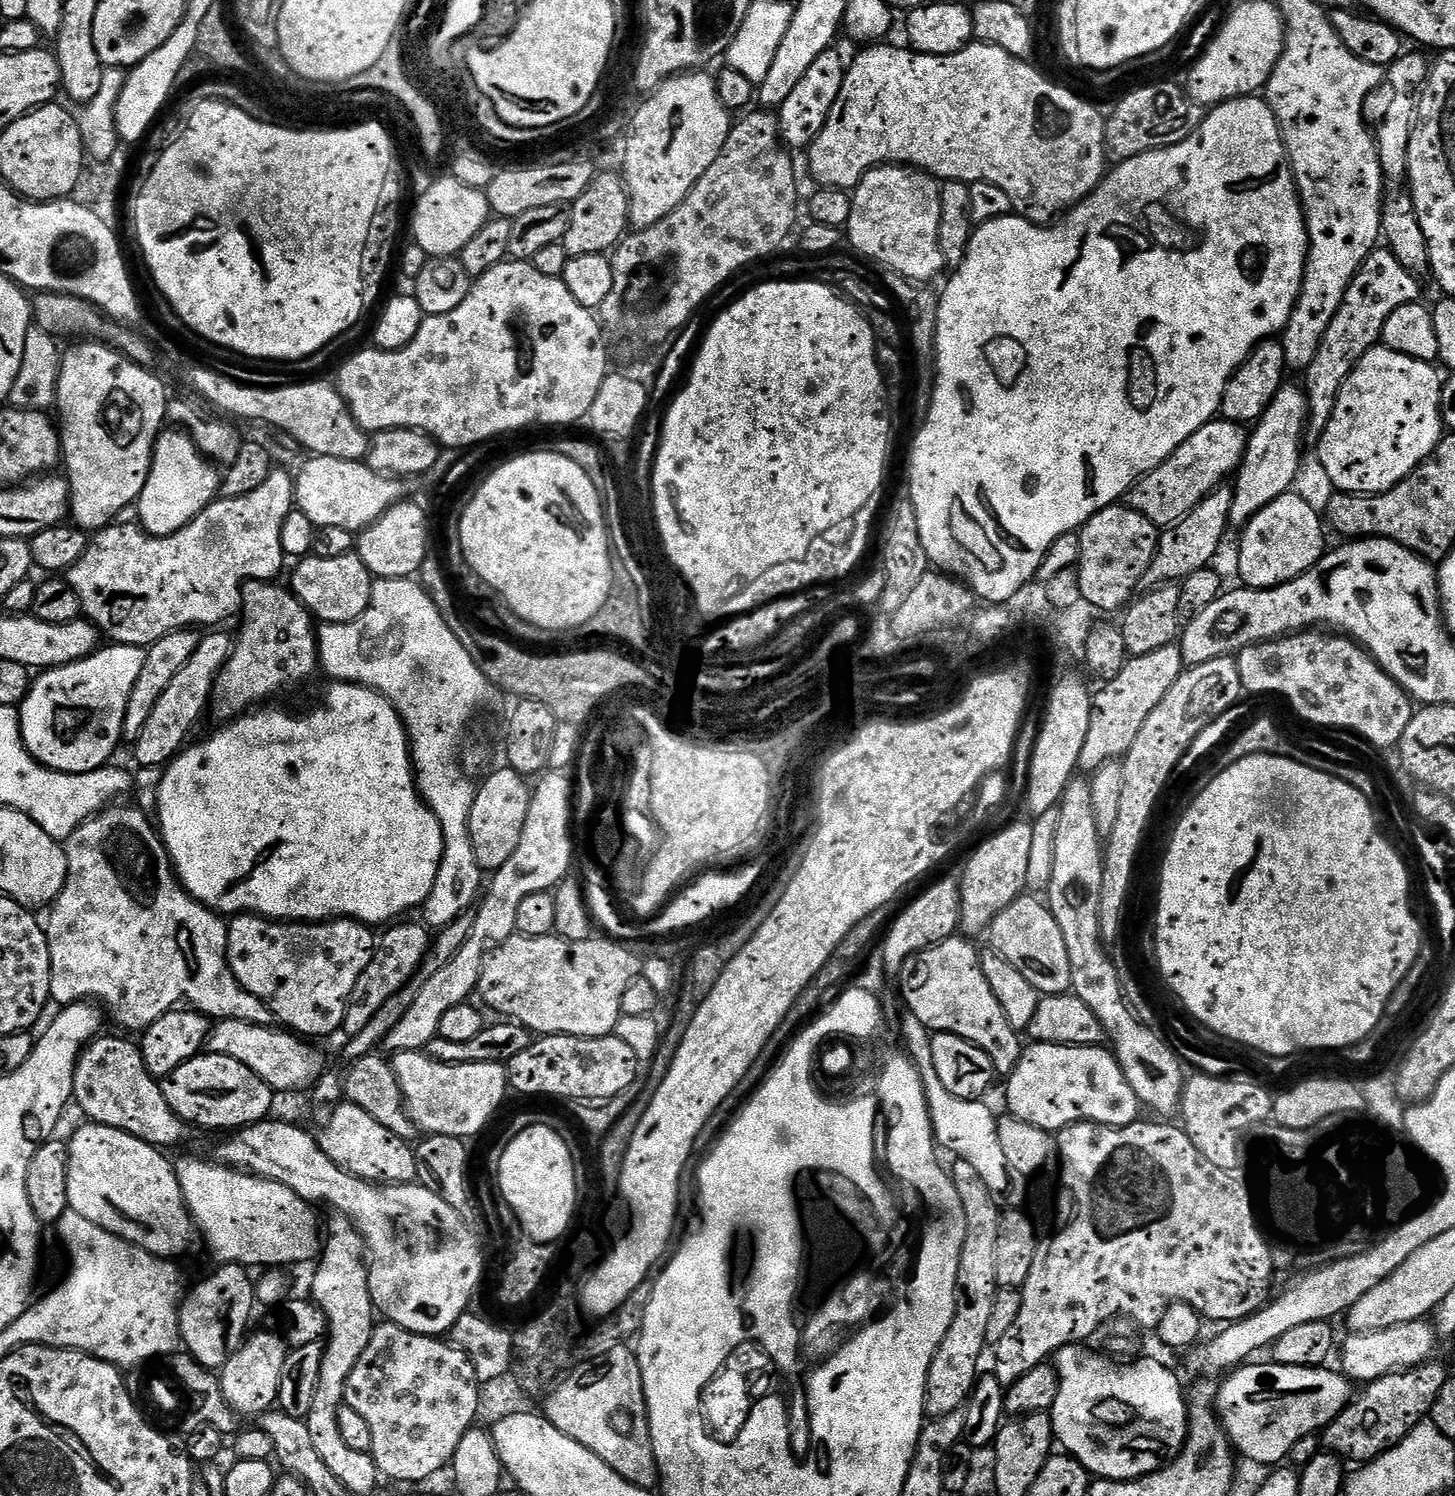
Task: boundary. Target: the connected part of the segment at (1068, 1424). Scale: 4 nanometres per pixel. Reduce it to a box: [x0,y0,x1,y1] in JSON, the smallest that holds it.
[1050,1343,1188,1480]

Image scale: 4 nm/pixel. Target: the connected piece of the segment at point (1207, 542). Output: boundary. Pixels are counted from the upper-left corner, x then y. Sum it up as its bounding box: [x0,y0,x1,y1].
[1142,486,1233,590]

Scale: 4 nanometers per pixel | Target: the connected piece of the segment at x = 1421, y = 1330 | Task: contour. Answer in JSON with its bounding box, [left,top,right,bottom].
[1339,1319,1438,1382]

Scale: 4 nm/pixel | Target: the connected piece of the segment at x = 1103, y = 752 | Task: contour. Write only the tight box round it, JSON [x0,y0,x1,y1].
[1080,644,1185,774]

